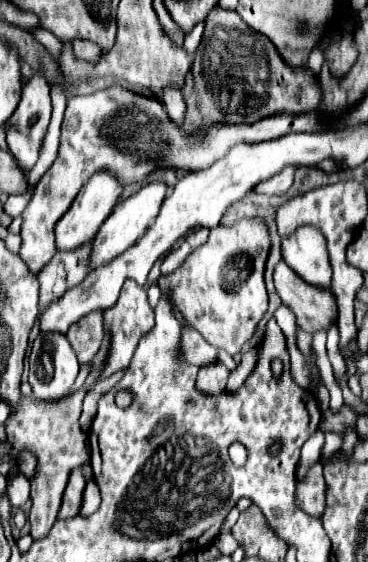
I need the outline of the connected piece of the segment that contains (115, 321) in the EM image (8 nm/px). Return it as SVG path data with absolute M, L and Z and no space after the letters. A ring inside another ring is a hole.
M126 280L124 286L122 286L118 302L112 308L104 310L104 330L110 334L110 350L108 350L108 356L106 356L106 362L102 366L102 372L100 372L98 380L108 378L110 374L126 368L130 364L130 358L132 358L134 350L136 350L136 344L152 328L154 328L154 310L148 304L146 288L140 286L134 280Z

